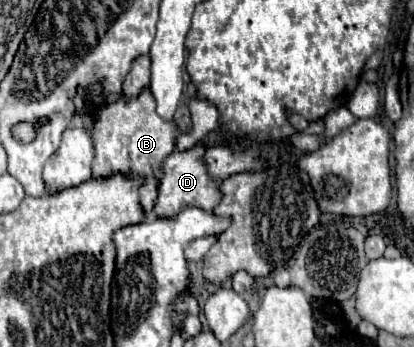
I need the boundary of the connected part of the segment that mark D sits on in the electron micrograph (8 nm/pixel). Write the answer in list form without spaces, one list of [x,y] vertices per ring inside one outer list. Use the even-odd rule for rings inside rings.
[[[196,143],[188,151],[174,151],[170,157],[166,157],[166,161],[162,163],[164,177],[158,185],[158,201],[154,205],[154,211],[158,213],[158,217],[174,217],[174,213],[178,213],[178,209],[182,209],[182,205],[198,205],[200,209],[212,211],[220,203],[220,199],[222,199],[220,181],[216,181],[208,173],[204,155],[206,155],[206,145]]]

